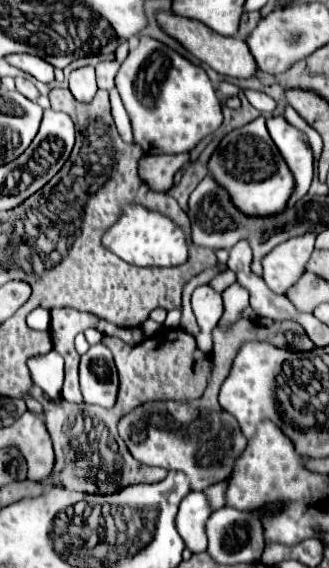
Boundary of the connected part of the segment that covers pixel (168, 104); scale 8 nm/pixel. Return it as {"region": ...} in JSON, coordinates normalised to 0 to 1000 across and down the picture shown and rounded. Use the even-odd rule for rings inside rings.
{"region":[[[453,63],[422,67],[422,77],[392,88],[350,148],[398,211],[410,254],[422,254],[441,271],[574,268],[678,215],[672,183],[623,123]]]}

